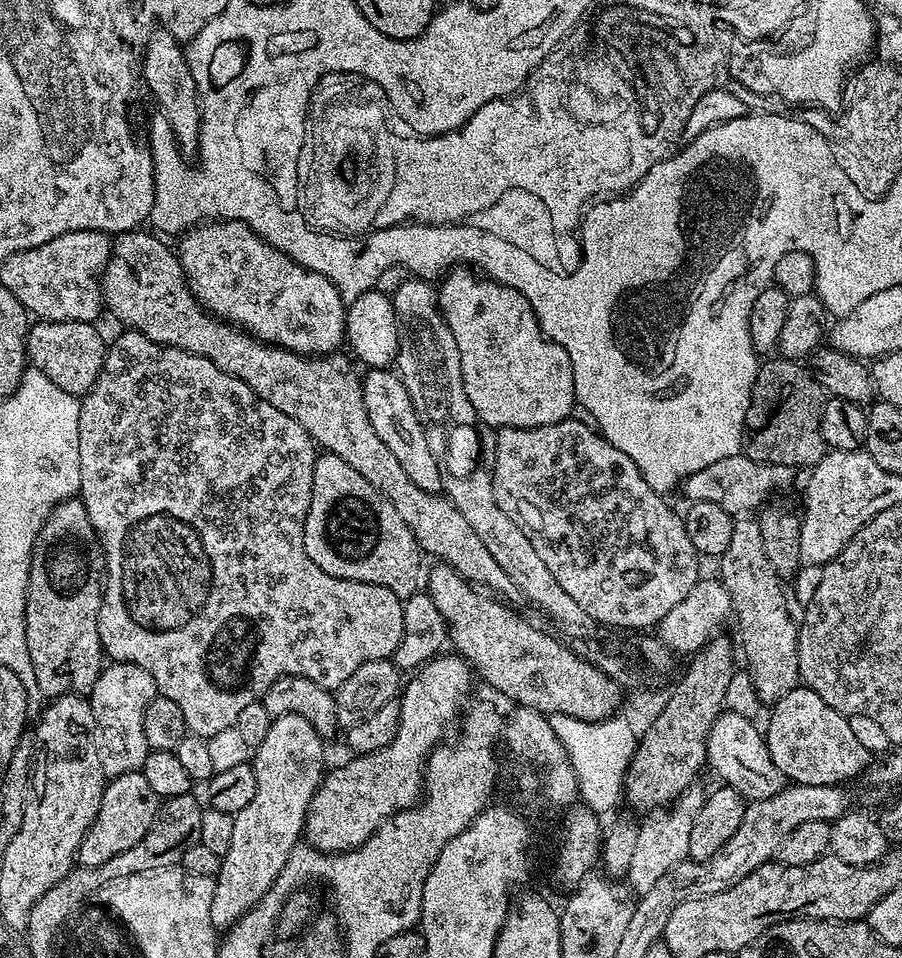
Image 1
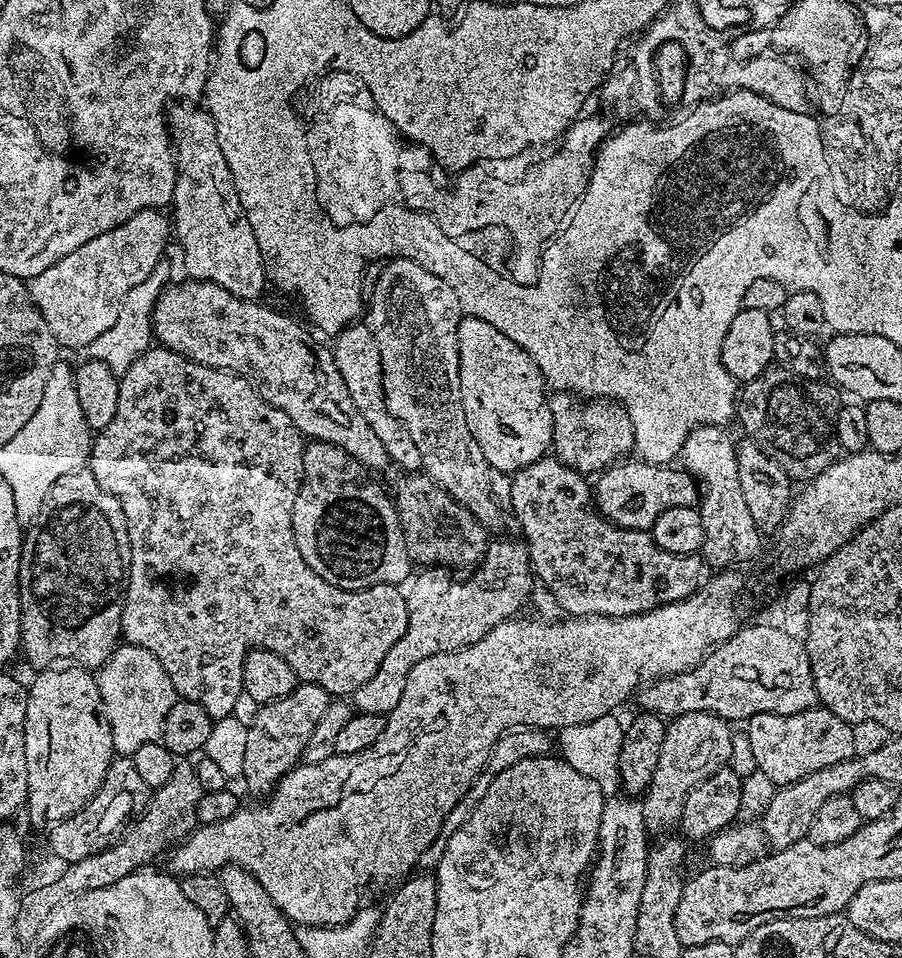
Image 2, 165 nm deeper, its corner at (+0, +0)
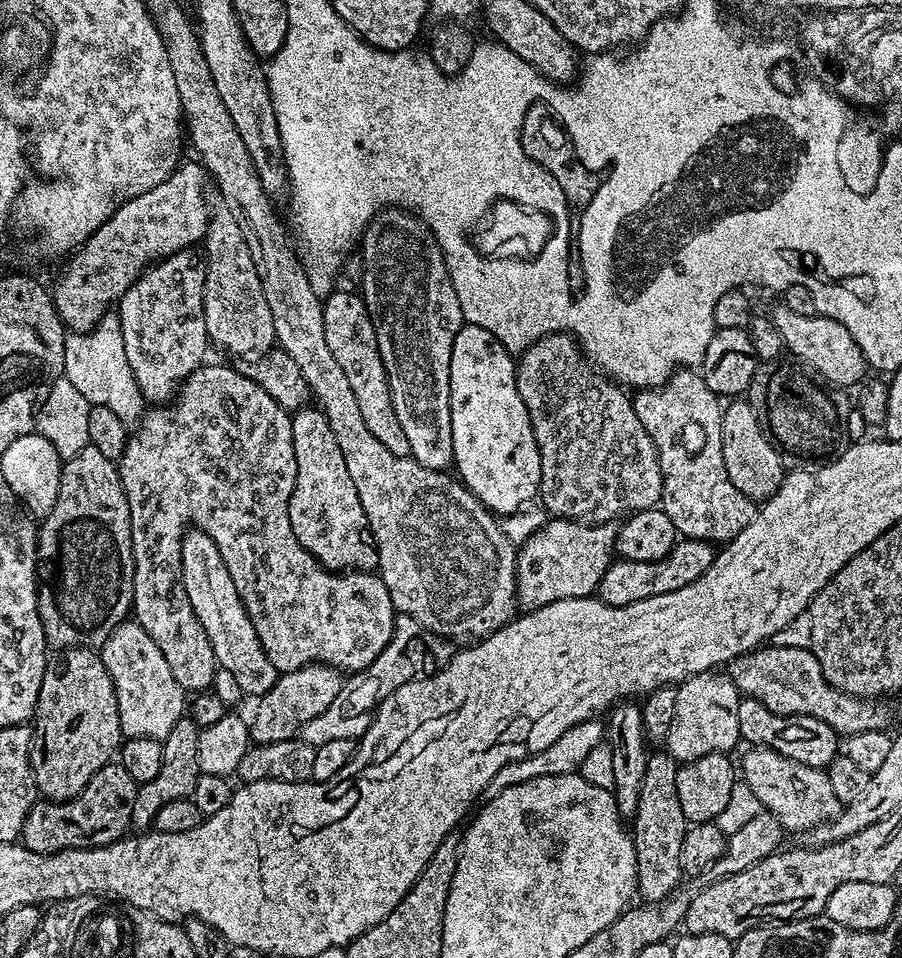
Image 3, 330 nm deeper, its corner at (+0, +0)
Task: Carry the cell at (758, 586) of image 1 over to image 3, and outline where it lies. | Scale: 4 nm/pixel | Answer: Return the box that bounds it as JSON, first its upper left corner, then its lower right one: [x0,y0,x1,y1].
[632,366,758,546]

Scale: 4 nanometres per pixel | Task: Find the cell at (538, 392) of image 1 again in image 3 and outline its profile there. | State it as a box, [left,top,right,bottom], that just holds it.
[450,323,542,518]

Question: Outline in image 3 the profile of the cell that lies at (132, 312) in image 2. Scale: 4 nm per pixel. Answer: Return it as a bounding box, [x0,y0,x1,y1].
[64,310,146,425]

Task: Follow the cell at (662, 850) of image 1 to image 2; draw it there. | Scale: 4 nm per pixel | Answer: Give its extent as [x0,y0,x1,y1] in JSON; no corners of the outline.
[642,712,732,833]

